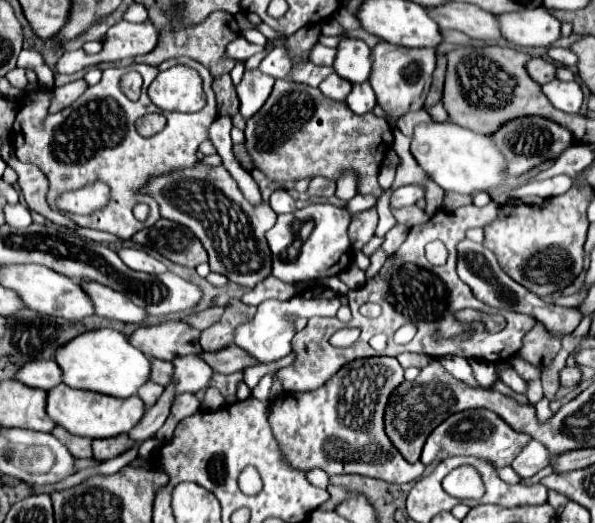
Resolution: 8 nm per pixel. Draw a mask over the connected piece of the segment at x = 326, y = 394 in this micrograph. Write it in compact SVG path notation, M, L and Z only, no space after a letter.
M365 357L353 359L347 367L341 367L325 387L317 391L301 391L289 393L283 391L271 399L269 407L269 423L273 427L273 435L277 443L281 443L281 455L285 455L285 463L293 469L309 471L309 469L323 469L329 475L363 475L373 477L389 483L411 483L423 475L425 465L421 461L409 463L405 461L399 451L393 447L391 439L385 435L385 407L389 403L389 395L403 383L403 367L395 357Z

